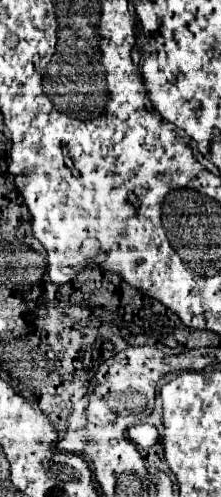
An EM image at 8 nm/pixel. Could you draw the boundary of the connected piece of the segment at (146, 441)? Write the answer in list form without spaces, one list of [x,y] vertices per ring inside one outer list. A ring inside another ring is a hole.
[[[150,423],[132,427],[132,429],[128,431],[128,437],[130,437],[130,441],[132,441],[134,445],[138,445],[138,447],[142,447],[142,449],[148,449],[150,445],[156,445],[158,439],[160,439],[156,427],[150,425]]]

